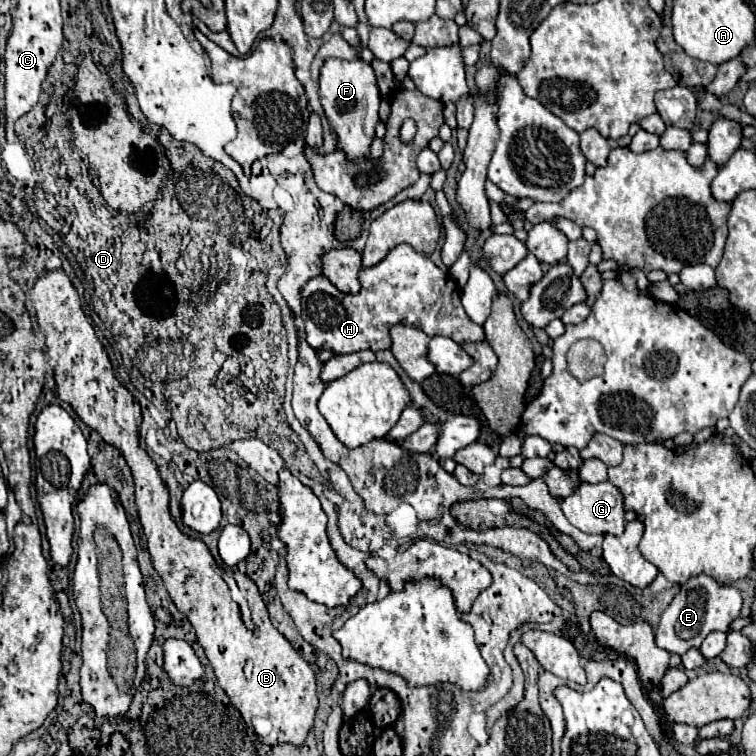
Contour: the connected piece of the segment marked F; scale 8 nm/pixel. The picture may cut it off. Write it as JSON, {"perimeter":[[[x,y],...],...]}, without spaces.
{"perimeter":[[[359,57],[353,61],[341,59],[325,61],[319,79],[319,95],[329,125],[337,135],[337,145],[347,153],[347,159],[353,161],[359,157],[367,157],[369,145],[375,137],[375,125],[379,121],[377,111],[381,101],[373,67]]]}

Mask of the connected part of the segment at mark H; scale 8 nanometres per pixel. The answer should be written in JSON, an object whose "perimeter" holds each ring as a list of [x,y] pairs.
{"perimeter":[[[401,243],[397,245],[379,265],[363,269],[361,273],[361,291],[357,295],[343,293],[335,285],[331,285],[325,277],[311,279],[303,291],[303,321],[305,321],[305,339],[313,349],[331,349],[333,353],[355,353],[363,349],[379,351],[391,347],[389,337],[389,323],[403,323],[425,329],[431,337],[445,335],[451,337],[457,343],[479,343],[485,341],[485,333],[479,325],[475,325],[463,311],[461,299],[457,293],[457,283],[453,277],[449,277],[445,271],[441,271],[429,257],[417,253],[413,247]]]}

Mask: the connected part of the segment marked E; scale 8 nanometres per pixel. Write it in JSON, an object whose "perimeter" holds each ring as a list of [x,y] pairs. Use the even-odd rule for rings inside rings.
{"perimeter":[[[695,575],[681,587],[675,599],[669,603],[655,631],[655,641],[669,653],[683,655],[689,647],[701,647],[703,639],[711,631],[729,631],[733,619],[739,617],[743,605],[743,593],[731,585],[719,585],[709,575]]]}

